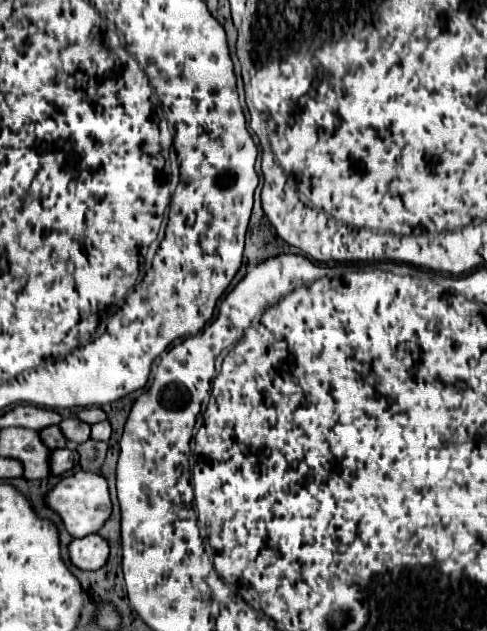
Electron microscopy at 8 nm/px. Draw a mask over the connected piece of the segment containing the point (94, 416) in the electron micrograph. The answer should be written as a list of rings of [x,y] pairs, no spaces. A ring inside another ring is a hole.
[[[84,408],[80,412],[74,414],[78,420],[86,422],[86,424],[94,424],[94,422],[100,422],[100,420],[106,420],[106,414],[100,410],[100,408]]]

